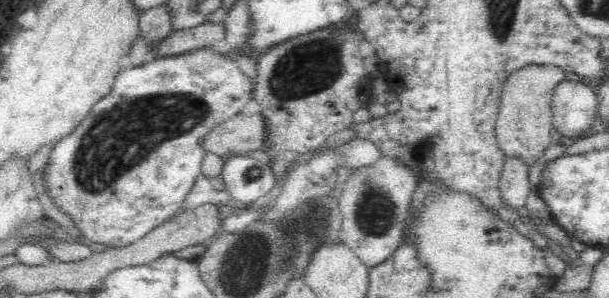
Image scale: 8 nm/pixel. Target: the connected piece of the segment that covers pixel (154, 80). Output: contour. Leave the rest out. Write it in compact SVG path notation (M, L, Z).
M221 46L204 47L203 49L167 57L148 58L146 63L140 66L133 66L124 70L120 69L110 92L94 104L88 116L74 128L74 132L62 138L58 144L54 144L54 150L52 150L50 160L48 160L48 166L44 170L44 182L46 182L48 196L53 198L60 212L63 212L70 217L70 220L74 221L74 225L76 225L76 228L84 235L84 239L87 241L105 244L107 249L133 244L143 238L145 234L148 234L150 230L156 229L159 225L168 221L181 209L184 199L196 182L196 177L201 173L201 162L205 153L201 145L203 138L216 126L226 122L228 118L243 112L254 90L254 81L250 81L247 78L237 67L236 61L226 55L226 50L221 48Z

